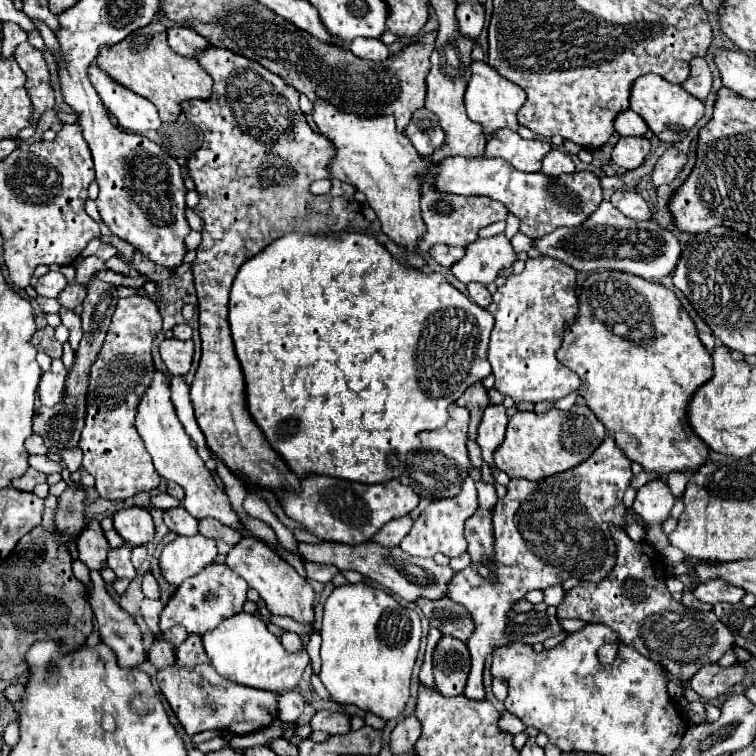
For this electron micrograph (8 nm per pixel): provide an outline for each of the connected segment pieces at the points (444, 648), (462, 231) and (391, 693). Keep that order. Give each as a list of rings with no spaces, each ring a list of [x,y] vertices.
[[[442,637],[434,649],[434,683],[446,697],[456,697],[464,691],[470,671],[470,655],[466,643],[454,637]]]
[[[430,179],[422,183],[420,207],[422,207],[422,219],[426,225],[426,233],[418,239],[418,249],[422,253],[428,253],[428,249],[436,243],[466,247],[474,239],[478,239],[478,231],[482,227],[496,221],[506,221],[508,217],[508,209],[500,201],[494,201],[492,197],[478,197],[478,195],[466,197],[466,195],[444,193],[444,191],[438,191]]]
[[[346,583],[334,587],[324,603],[324,619],[320,627],[322,637],[322,671],[320,681],[336,703],[356,705],[382,719],[394,719],[404,711],[410,695],[410,675],[420,647],[420,617],[414,609],[402,607],[390,593],[366,583]]]

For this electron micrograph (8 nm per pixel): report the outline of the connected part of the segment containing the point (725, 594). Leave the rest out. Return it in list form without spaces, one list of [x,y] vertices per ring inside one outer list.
[[[706,581],[702,585],[698,585],[694,589],[694,595],[700,599],[700,601],[706,601],[706,603],[720,603],[720,601],[726,601],[726,603],[738,603],[742,597],[744,597],[744,589],[738,589],[734,585],[726,585],[724,581]]]

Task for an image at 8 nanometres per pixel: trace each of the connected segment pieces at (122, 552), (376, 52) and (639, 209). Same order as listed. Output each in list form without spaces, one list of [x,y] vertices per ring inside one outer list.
[[[120,547],[120,549],[110,549],[108,553],[108,567],[116,573],[116,577],[120,579],[128,579],[132,581],[136,575],[136,569],[130,561],[130,547]]]
[[[354,39],[350,43],[350,51],[356,55],[356,57],[362,57],[362,59],[370,59],[370,61],[384,61],[388,57],[388,47],[380,41],[380,39]]]
[[[614,191],[614,195],[612,195],[610,201],[626,217],[632,217],[632,219],[652,219],[652,213],[650,213],[648,203],[636,191],[622,191],[622,193],[620,191]]]

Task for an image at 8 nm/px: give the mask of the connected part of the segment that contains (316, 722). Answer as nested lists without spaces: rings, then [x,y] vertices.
[[[316,711],[310,721],[312,731],[324,731],[328,735],[348,733],[350,731],[350,717],[338,711]]]

